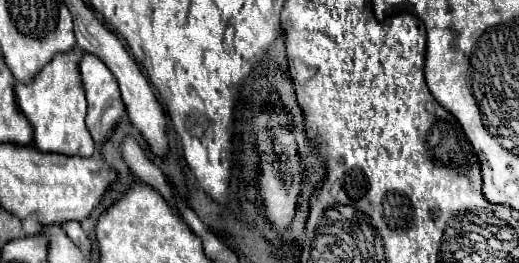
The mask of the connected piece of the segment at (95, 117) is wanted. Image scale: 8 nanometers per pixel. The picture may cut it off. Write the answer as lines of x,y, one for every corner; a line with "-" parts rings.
83,54
79,70
87,96
87,128
93,140
101,144
125,114
125,104
113,74
99,58
93,54

